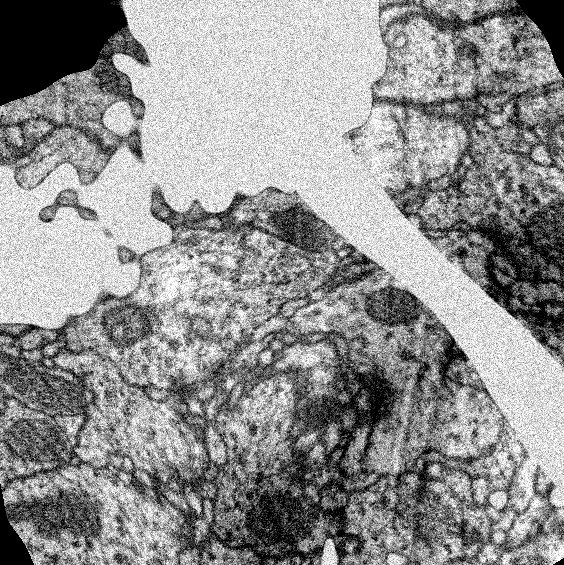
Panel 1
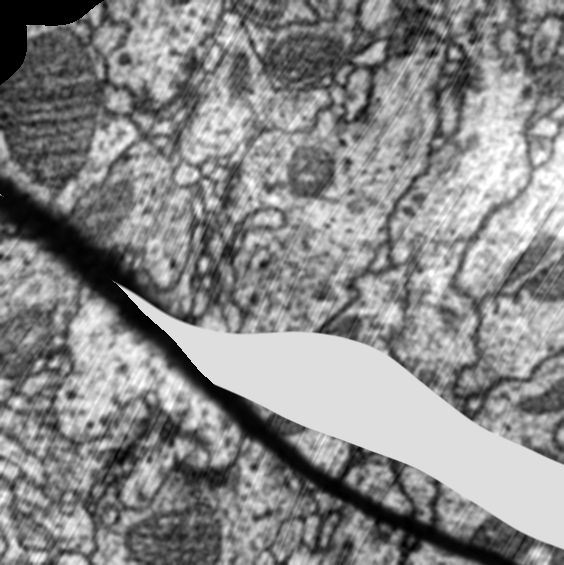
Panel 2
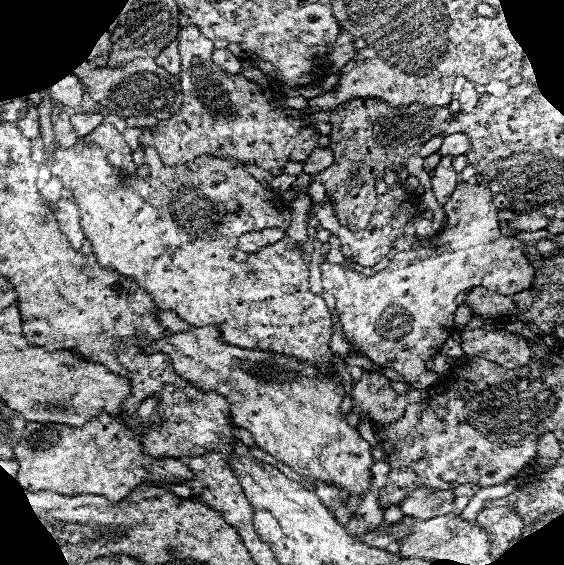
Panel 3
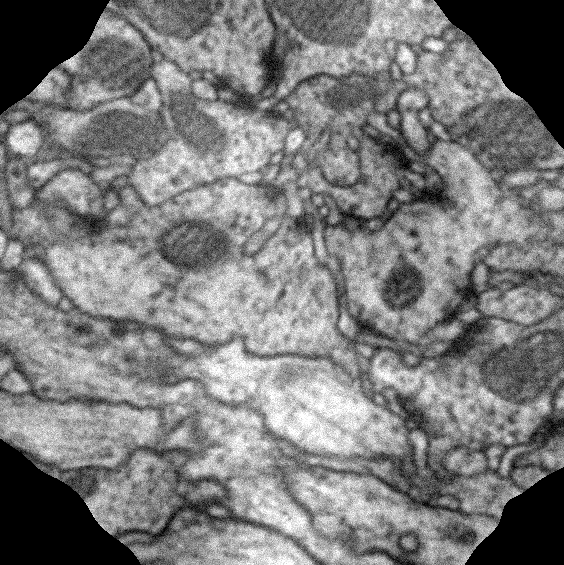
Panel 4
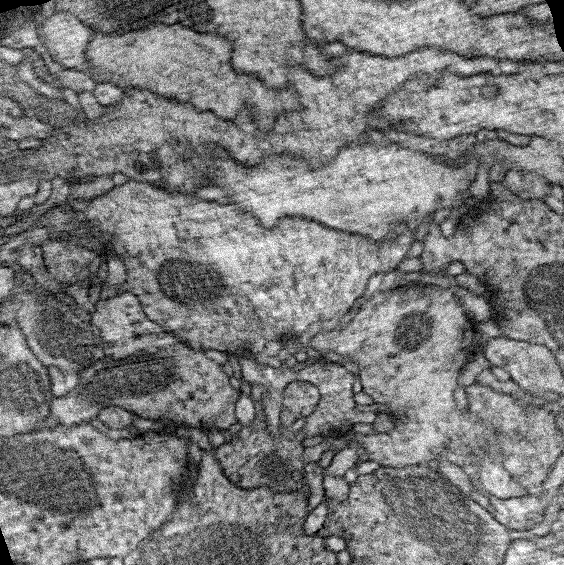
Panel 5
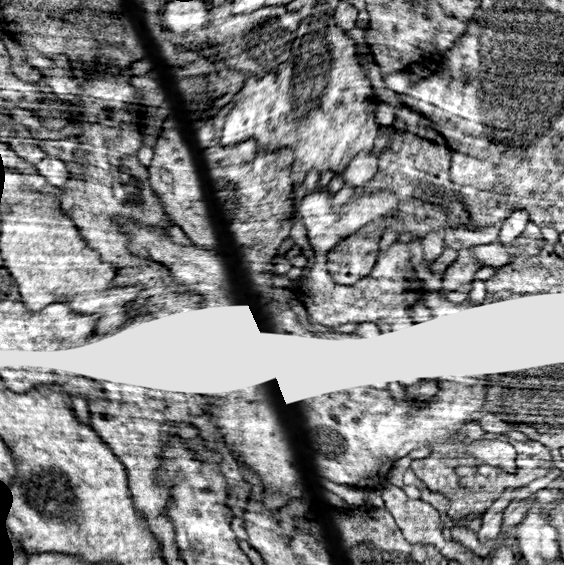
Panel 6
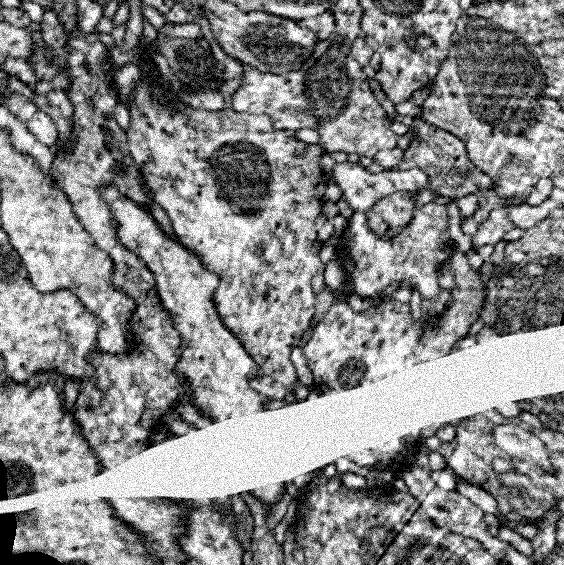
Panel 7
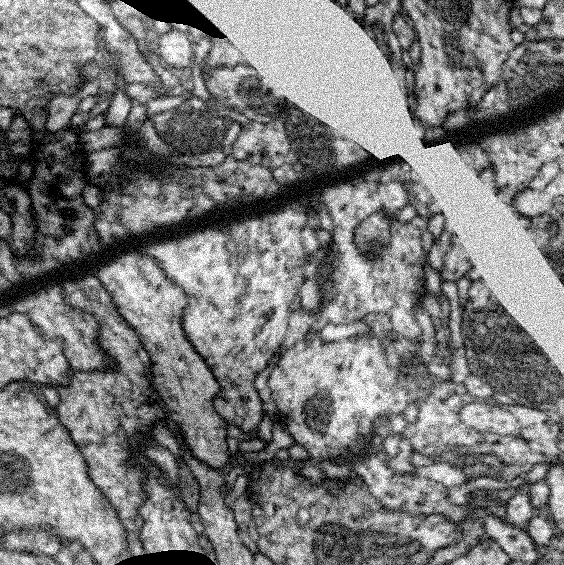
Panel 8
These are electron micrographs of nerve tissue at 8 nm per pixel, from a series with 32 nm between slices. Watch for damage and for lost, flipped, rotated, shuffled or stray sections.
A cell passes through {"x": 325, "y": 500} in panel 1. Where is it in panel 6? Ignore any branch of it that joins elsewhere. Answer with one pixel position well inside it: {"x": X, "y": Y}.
{"x": 492, "y": 256}

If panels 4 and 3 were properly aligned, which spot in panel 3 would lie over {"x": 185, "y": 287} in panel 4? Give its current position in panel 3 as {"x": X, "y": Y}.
{"x": 181, "y": 257}

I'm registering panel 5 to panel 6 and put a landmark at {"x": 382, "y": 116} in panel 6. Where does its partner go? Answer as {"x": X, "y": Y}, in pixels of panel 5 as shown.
{"x": 217, "y": 435}

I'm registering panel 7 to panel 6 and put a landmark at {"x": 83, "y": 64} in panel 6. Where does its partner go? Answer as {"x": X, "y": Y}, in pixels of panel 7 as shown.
{"x": 66, "y": 14}

